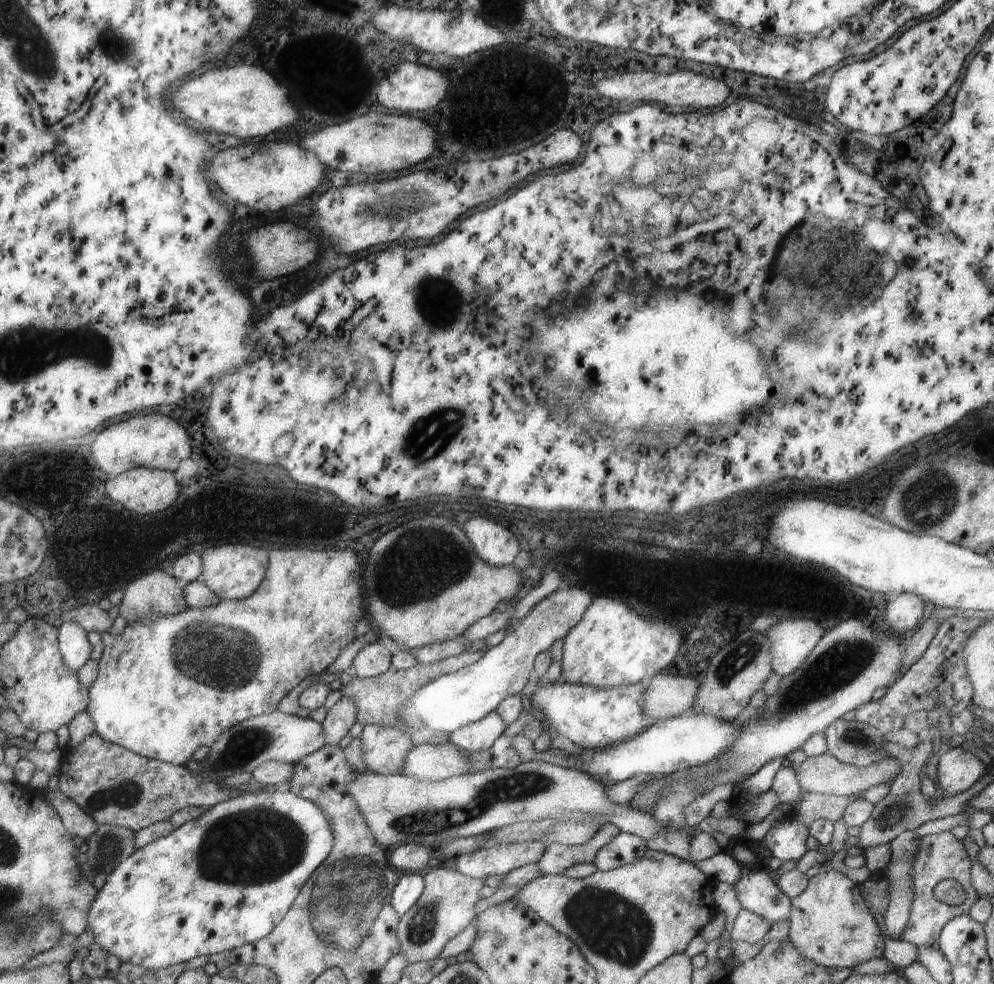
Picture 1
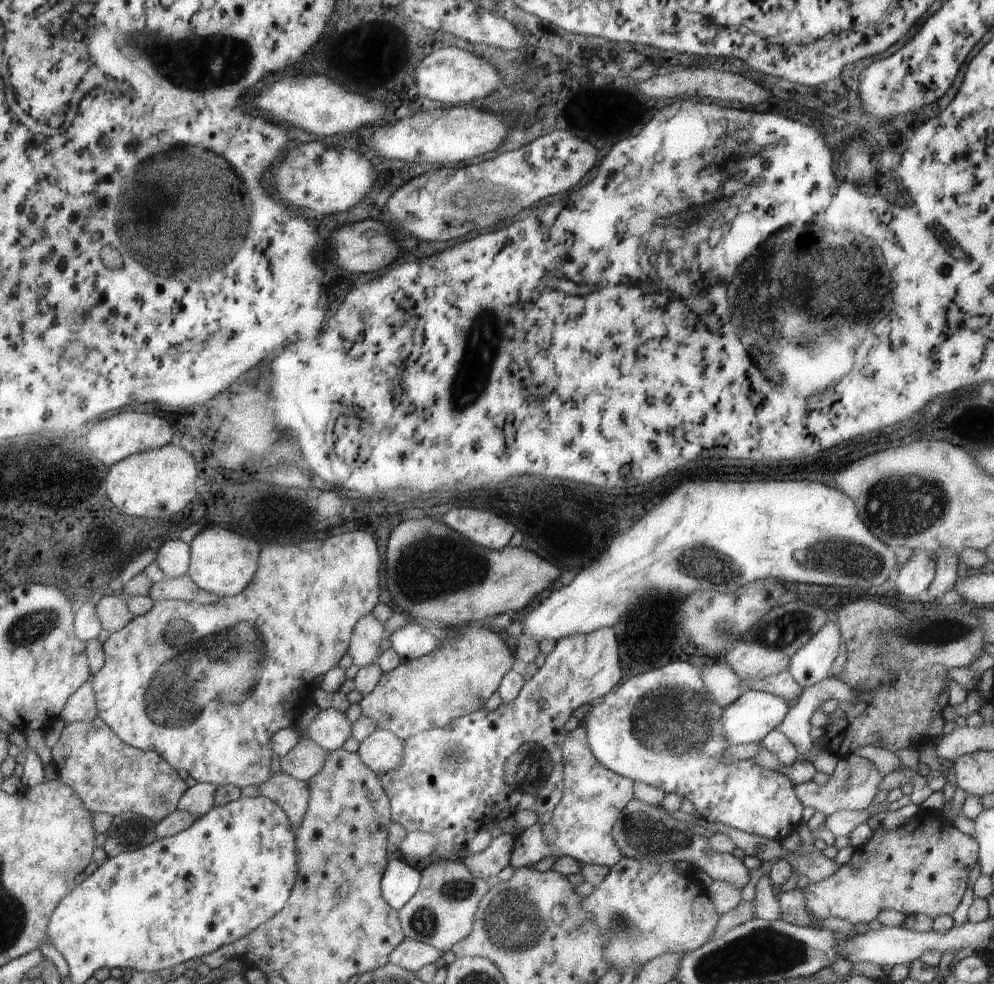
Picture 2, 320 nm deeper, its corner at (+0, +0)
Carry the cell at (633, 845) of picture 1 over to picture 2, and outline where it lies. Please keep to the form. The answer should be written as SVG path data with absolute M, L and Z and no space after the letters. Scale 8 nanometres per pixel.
M579 724L574 730L569 731L562 744L563 790L562 797L552 810L551 824L556 828L557 836L552 843L545 843L540 836L541 825L534 823L514 837L514 845L510 854L508 865L511 868L531 867L537 861L547 856L553 858L571 857L578 860L582 865L601 865L610 868L620 858L620 850L611 836L611 827L618 812L634 798L633 781L627 777L605 768L591 752L586 741L586 730L583 724Z

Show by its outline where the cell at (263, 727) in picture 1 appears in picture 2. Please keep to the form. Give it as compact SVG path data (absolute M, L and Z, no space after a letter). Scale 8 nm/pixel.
M326 708L311 720L306 732L315 744L329 752L341 747L351 737L352 723L344 712Z

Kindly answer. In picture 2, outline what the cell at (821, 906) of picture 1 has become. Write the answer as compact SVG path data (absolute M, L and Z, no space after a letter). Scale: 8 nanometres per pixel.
M919 808L910 819L895 829L872 831L870 839L861 848L854 849L851 858L827 878L802 888L805 891L806 911L811 916L824 919L837 917L848 920L852 925L868 924L879 910L891 909L901 912L905 917L925 914L934 919L939 915L950 915L959 904L966 889L967 874L978 860L978 842L957 830L947 821L942 812Z

